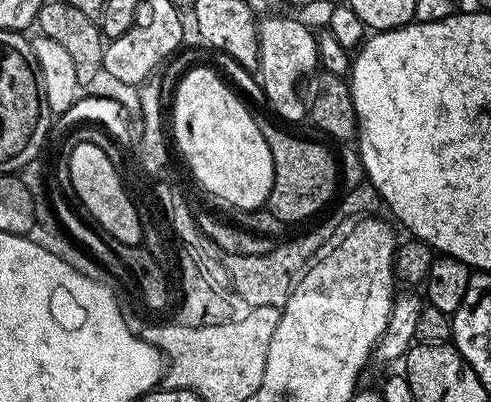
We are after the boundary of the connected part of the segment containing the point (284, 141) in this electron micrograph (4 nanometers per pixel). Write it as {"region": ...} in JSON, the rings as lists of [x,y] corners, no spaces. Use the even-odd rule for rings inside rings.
{"region":[[[267,119],[258,120],[261,137],[273,153],[273,189],[265,204],[266,210],[273,213],[285,225],[299,223],[310,215],[315,215],[335,195],[335,159],[319,143],[290,135],[279,127],[274,127]]]}

